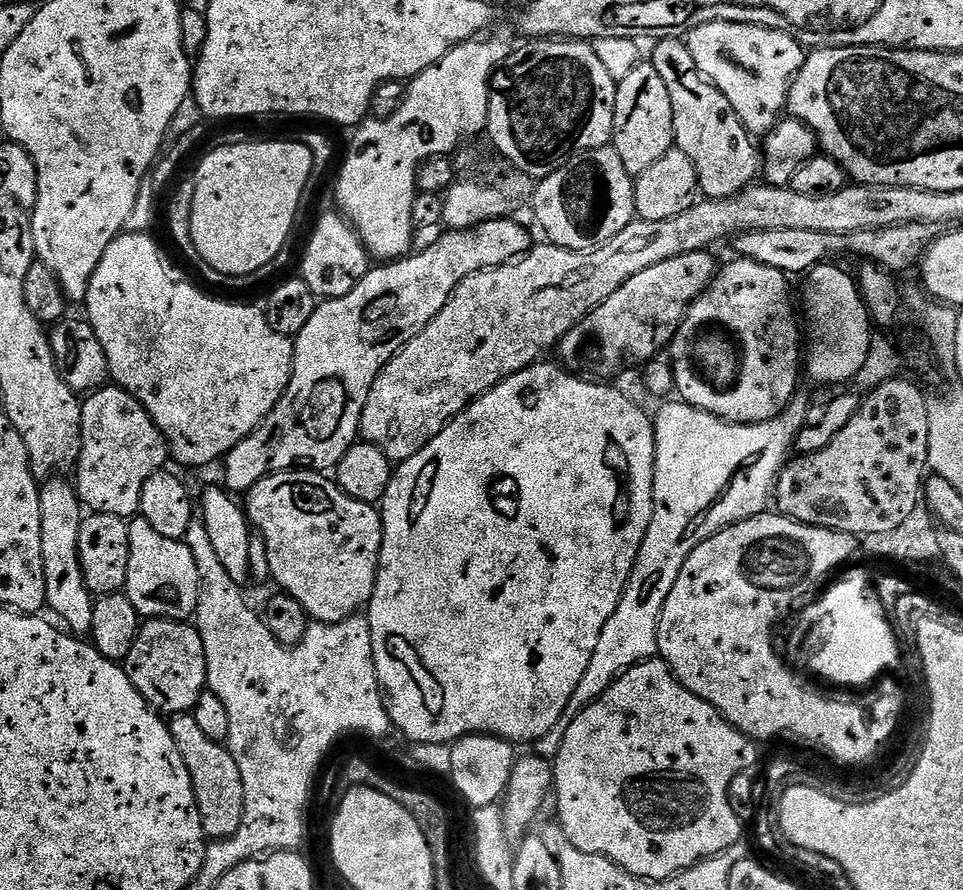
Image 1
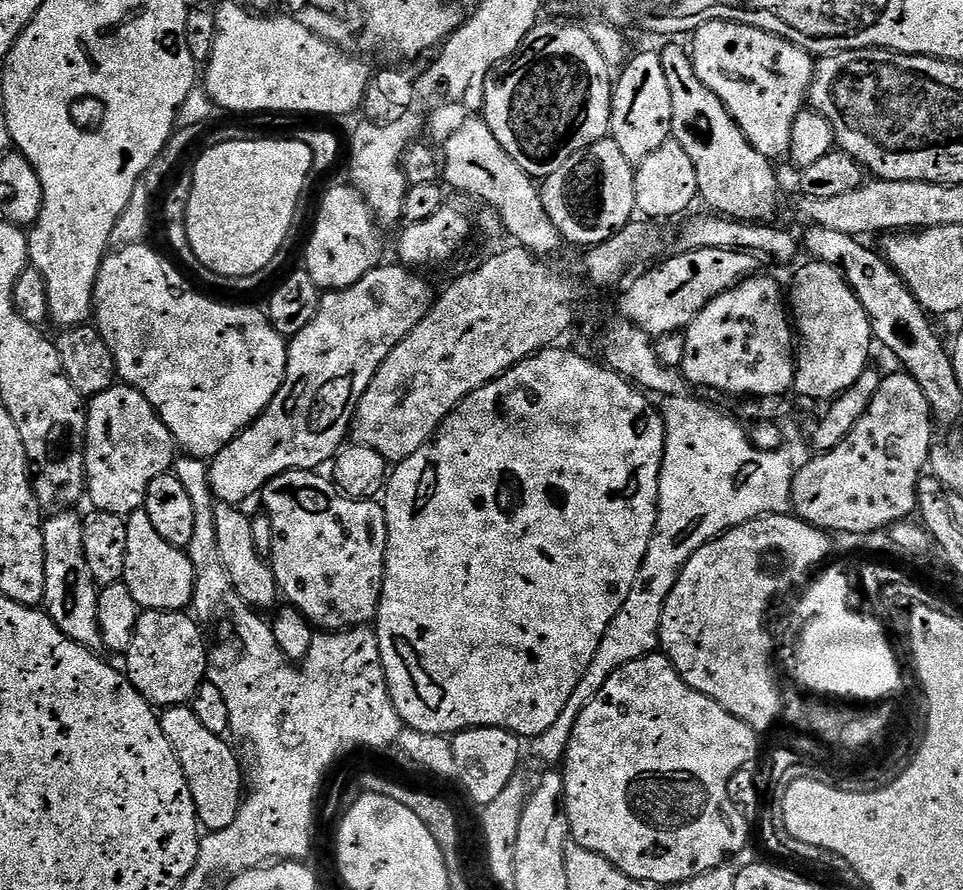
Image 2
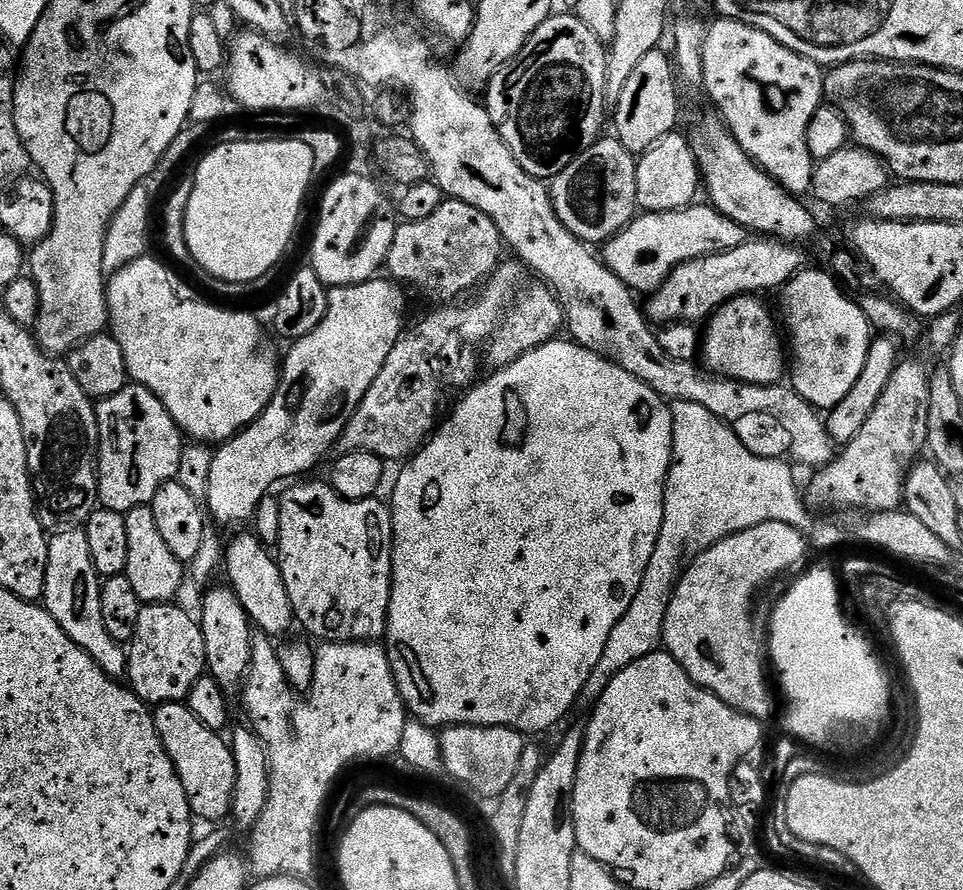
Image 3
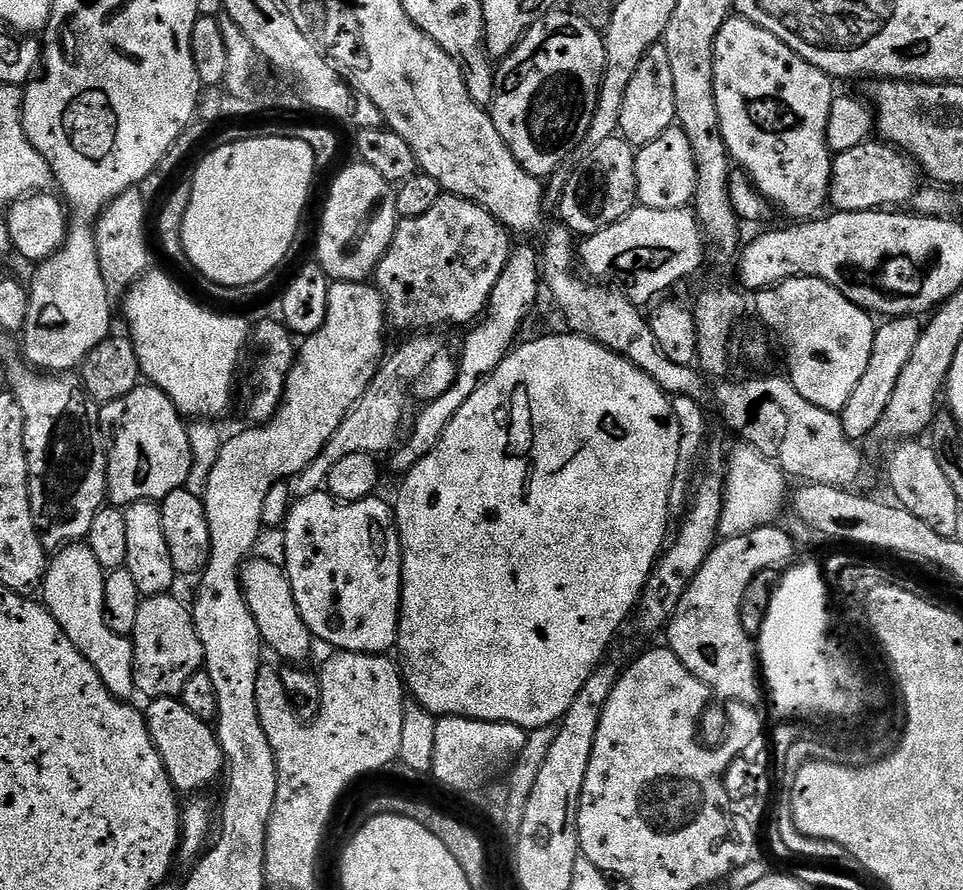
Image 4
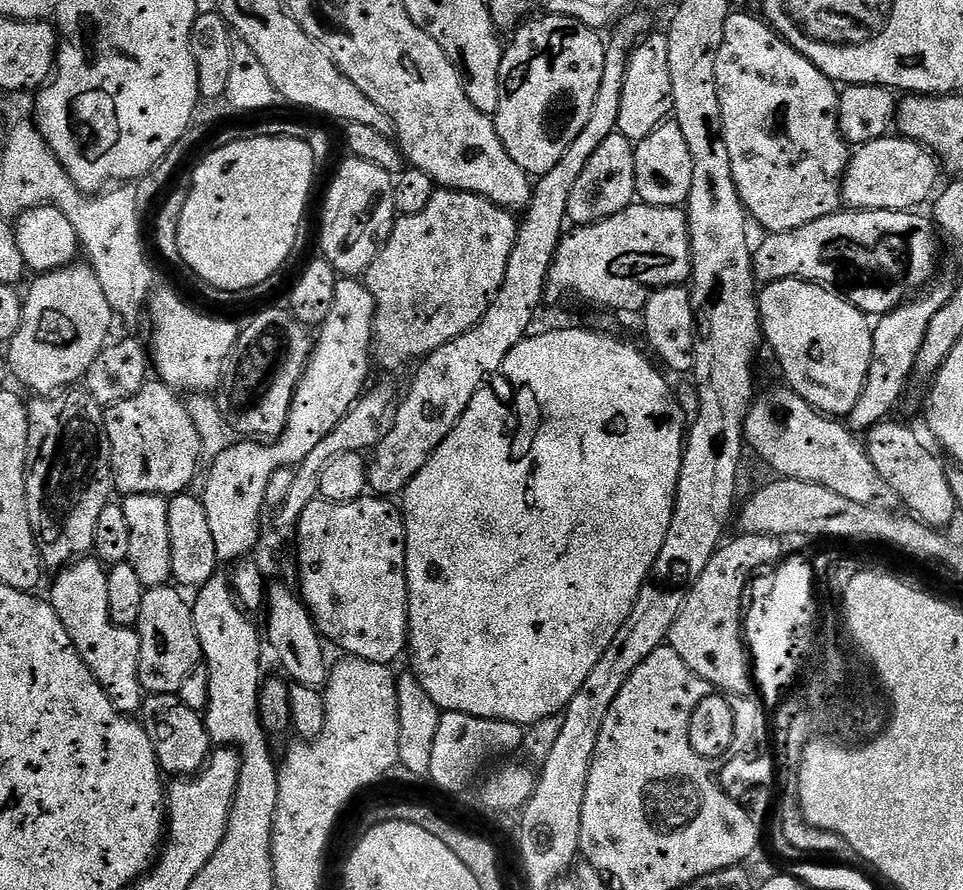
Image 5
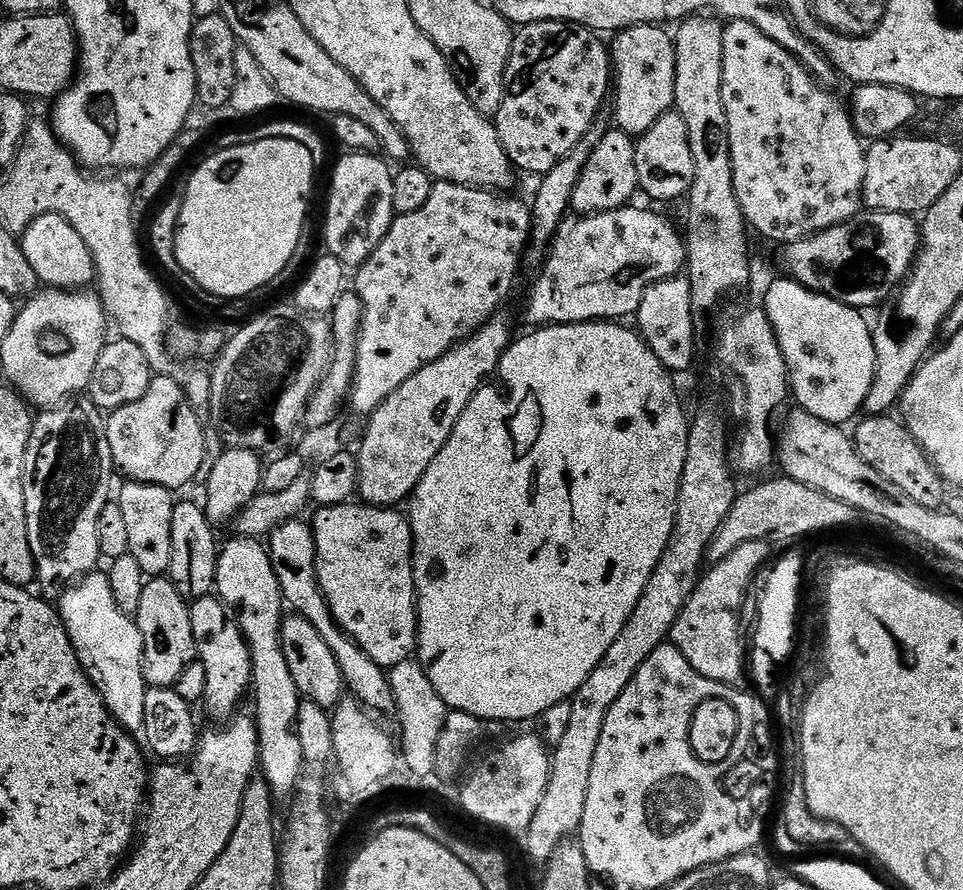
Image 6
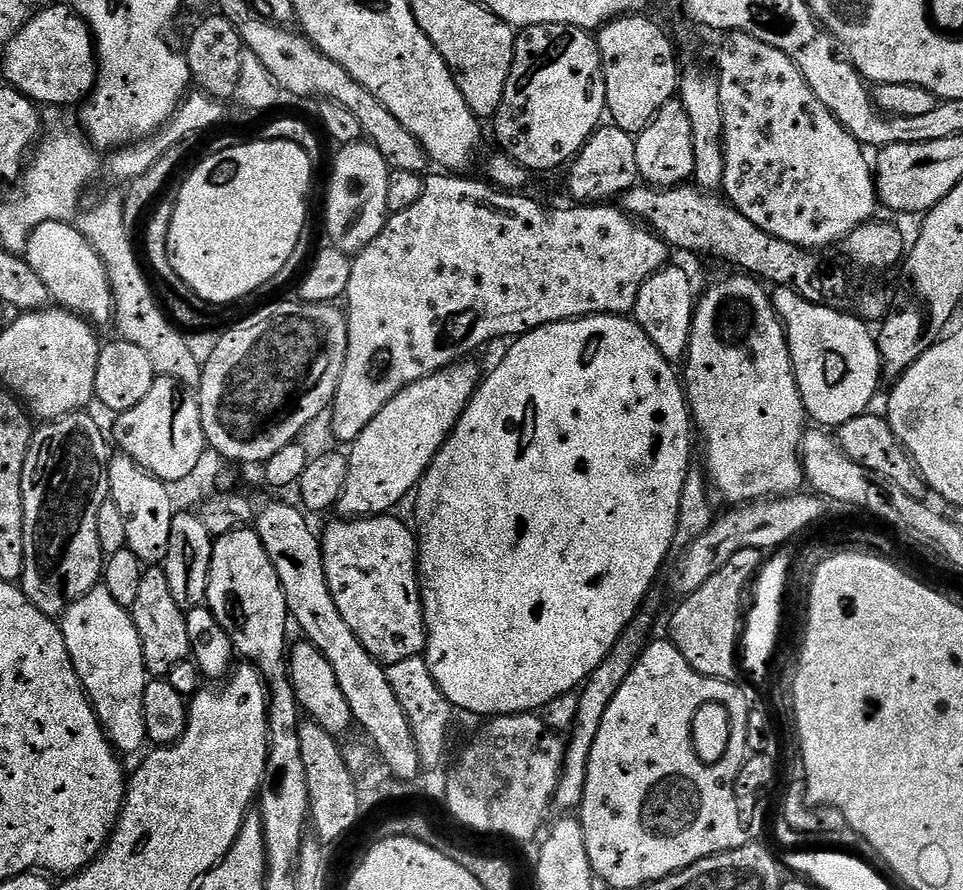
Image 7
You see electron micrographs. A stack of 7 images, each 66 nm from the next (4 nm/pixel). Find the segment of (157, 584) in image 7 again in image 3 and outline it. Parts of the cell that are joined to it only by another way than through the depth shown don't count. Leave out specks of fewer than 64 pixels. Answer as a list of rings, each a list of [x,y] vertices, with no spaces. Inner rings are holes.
[[[179,603],[145,604],[138,614],[138,626],[134,630],[134,638],[127,645],[128,670],[127,683],[133,692],[149,706],[161,704],[174,704],[187,701],[194,682],[205,675],[208,659],[206,658],[206,642],[202,638],[197,617],[192,616],[184,608],[179,608]]]

